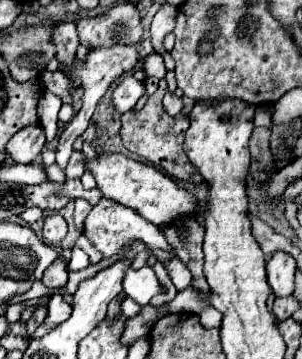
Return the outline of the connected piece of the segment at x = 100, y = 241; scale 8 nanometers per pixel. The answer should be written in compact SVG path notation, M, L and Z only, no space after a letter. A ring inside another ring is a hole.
M102 199L102 201L90 211L90 215L86 217L84 225L86 225L84 235L92 241L92 245L94 245L104 257L112 257L112 255L124 251L124 249L128 247L128 243L132 243L132 241L140 241L140 243L144 243L148 249L162 249L162 251L168 251L168 253L176 255L174 249L166 243L164 233L162 233L156 225L152 225L152 223L148 223L146 219L142 219L140 215L136 215L136 211L132 211L132 209L124 207L124 205L112 203L110 199Z

